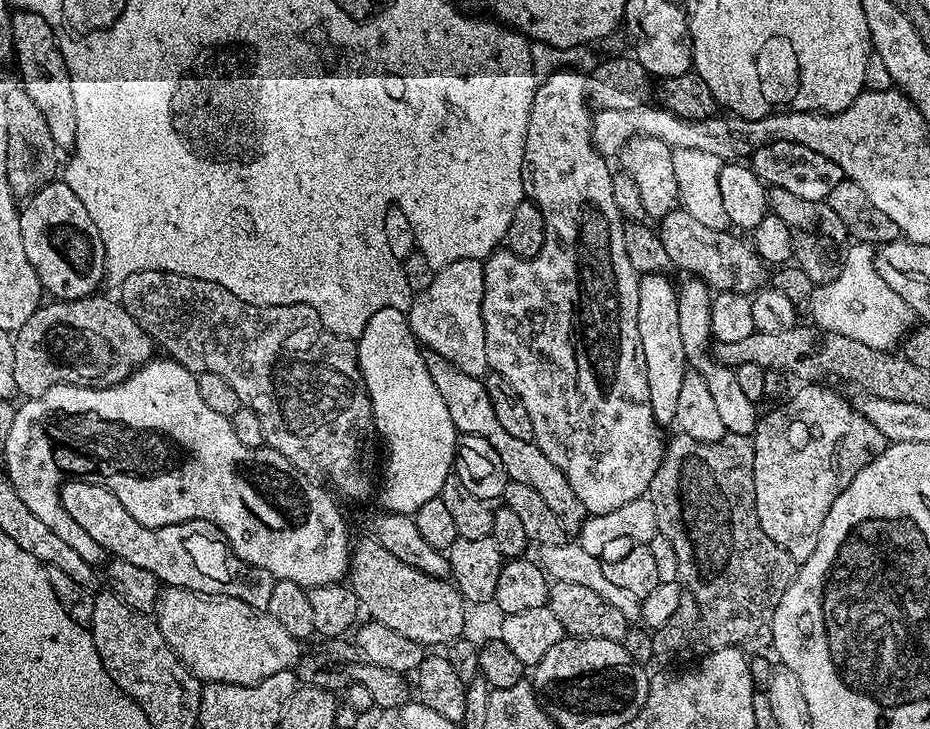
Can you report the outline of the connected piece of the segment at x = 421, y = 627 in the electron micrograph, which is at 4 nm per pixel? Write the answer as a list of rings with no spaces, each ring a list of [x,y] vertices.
[[[365,538],[351,545],[347,579],[350,581],[352,592],[360,600],[361,609],[365,613],[369,612],[367,615],[382,626],[390,626],[390,630],[398,630],[398,634],[425,646],[431,644],[447,646],[453,640],[463,637],[466,601],[456,589],[456,585],[447,579],[439,580],[422,574],[422,570],[406,566],[406,562],[398,562],[398,558],[394,558],[390,550],[382,550],[382,546],[376,540]]]

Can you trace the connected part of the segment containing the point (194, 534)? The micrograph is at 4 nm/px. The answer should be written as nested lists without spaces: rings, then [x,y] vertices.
[[[68,478],[61,483],[60,501],[66,514],[82,526],[93,545],[105,548],[109,557],[131,562],[150,570],[161,585],[170,588],[185,588],[191,592],[205,592],[211,596],[229,596],[246,602],[251,608],[267,610],[270,606],[270,593],[277,579],[266,570],[247,564],[235,550],[228,545],[224,532],[205,520],[187,520],[181,524],[167,524],[161,528],[142,526],[106,490],[94,482]]]

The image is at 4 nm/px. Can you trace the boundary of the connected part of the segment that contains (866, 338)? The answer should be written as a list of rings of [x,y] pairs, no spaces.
[[[859,242],[851,245],[838,278],[828,285],[813,287],[811,308],[815,327],[825,328],[834,334],[846,334],[846,338],[854,338],[854,342],[862,342],[883,352],[895,349],[914,324],[910,305],[882,280],[882,274],[876,269],[873,245]]]

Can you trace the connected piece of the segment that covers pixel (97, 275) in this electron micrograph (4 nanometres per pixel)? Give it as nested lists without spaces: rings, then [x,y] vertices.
[[[53,182],[27,197],[25,204],[28,205],[19,209],[22,246],[26,249],[26,258],[30,258],[30,266],[34,266],[34,274],[38,274],[41,289],[56,300],[80,300],[93,295],[99,289],[96,287],[105,283],[104,247],[98,226],[94,226],[94,218],[90,218],[78,194],[68,184]]]

